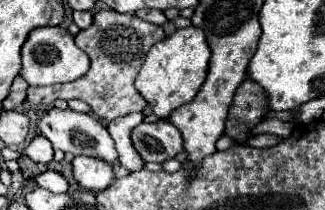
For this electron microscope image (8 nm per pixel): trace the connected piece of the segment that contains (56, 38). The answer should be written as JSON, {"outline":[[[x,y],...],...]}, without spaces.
{"outline":[[[38,27],[34,29],[24,47],[22,47],[22,71],[20,75],[30,85],[56,85],[56,83],[68,83],[78,77],[82,77],[90,67],[88,55],[76,47],[74,35],[64,27]]]}

